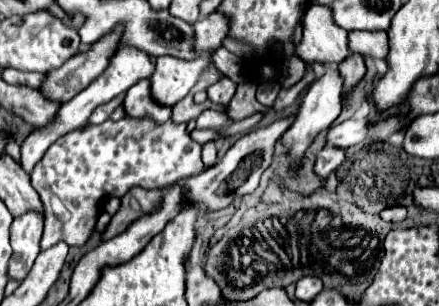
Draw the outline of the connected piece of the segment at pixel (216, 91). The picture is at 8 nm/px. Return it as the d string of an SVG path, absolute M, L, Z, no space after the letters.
M224 77L222 81L218 81L216 85L212 85L210 89L208 89L208 99L212 101L212 103L216 103L216 105L228 105L228 101L234 97L234 93L236 93L236 87L238 87L238 83L234 83L232 79L228 79L228 77Z

